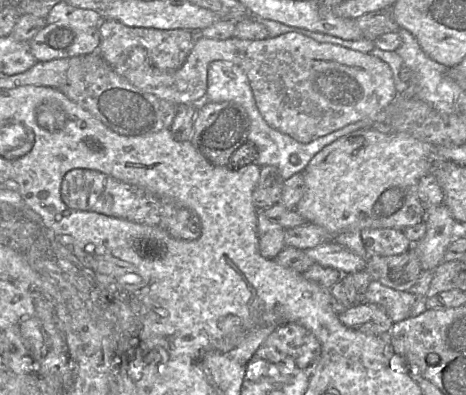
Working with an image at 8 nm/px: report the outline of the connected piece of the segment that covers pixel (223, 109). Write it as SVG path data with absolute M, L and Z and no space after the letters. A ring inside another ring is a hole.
M208 102L196 113L193 135L195 148L213 165L227 166L232 154L248 140L250 119L246 110L234 102Z

